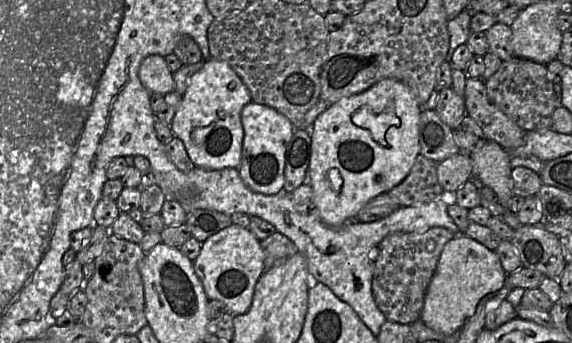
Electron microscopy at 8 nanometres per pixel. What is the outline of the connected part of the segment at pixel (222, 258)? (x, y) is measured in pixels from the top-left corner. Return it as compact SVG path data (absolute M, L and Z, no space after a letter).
M231 224L202 243L201 251L193 261L193 266L209 300L219 300L226 305L230 314L241 315L249 310L257 281L265 272L264 252L260 240L249 228Z

